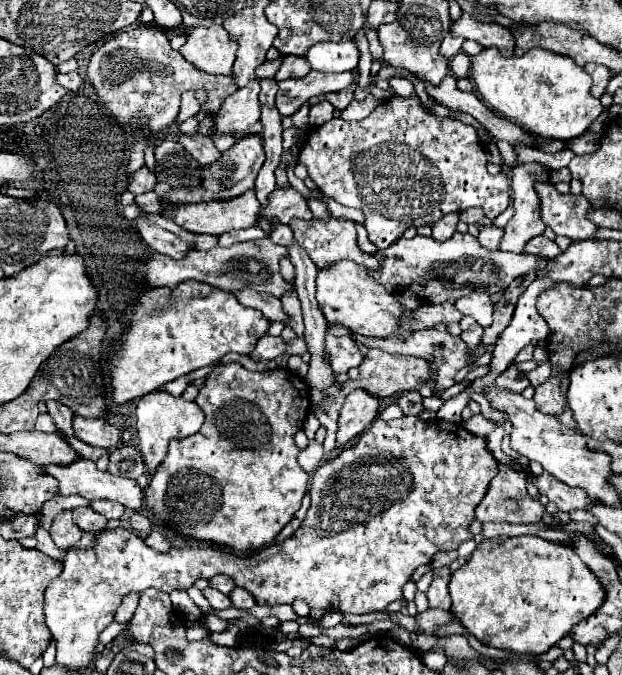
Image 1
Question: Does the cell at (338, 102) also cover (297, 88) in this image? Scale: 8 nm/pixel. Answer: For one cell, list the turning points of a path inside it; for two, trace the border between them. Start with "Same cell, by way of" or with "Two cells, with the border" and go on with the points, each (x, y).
Two cells, with the border (326, 96), (327, 94), (336, 91), (342, 91), (342, 89), (346, 89), (346, 87), (349, 87), (354, 82), (352, 72)

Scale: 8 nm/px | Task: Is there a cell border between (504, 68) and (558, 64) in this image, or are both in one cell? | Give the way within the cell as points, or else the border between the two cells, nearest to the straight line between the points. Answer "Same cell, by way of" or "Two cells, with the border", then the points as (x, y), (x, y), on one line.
Same cell, by way of (530, 64)

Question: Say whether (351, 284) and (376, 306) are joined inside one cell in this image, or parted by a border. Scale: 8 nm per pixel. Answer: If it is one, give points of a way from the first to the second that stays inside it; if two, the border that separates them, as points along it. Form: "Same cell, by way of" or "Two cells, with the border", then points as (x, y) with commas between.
Same cell, by way of (371, 308)

